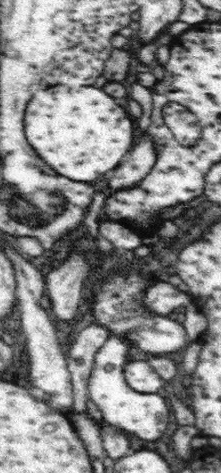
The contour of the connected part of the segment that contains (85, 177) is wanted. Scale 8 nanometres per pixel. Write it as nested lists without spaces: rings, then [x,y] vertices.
[[[57,84],[39,90],[27,104],[25,112],[25,136],[27,142],[31,142],[31,148],[39,154],[39,158],[43,158],[43,162],[47,162],[47,166],[51,166],[51,170],[79,182],[91,182],[101,174],[113,170],[121,162],[123,154],[127,154],[133,148],[131,128],[133,120],[129,118],[129,114],[119,104],[115,104],[115,100],[109,94],[105,94],[95,86],[67,88],[67,84]]]

